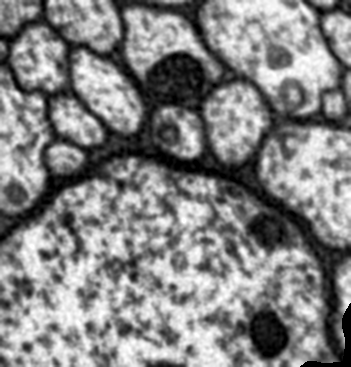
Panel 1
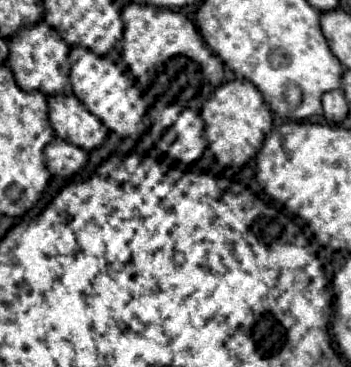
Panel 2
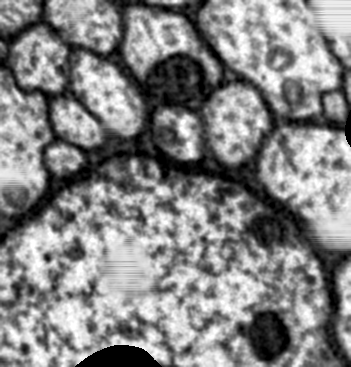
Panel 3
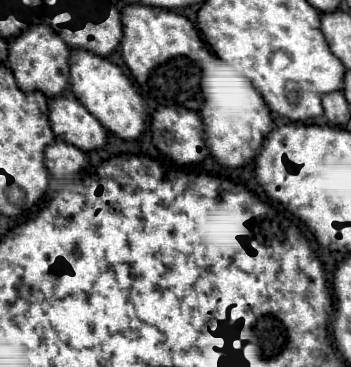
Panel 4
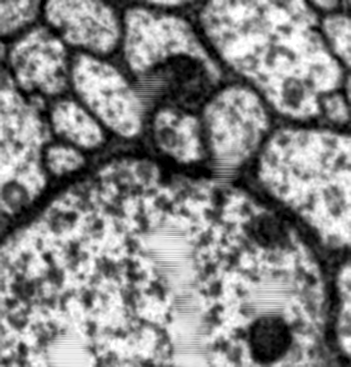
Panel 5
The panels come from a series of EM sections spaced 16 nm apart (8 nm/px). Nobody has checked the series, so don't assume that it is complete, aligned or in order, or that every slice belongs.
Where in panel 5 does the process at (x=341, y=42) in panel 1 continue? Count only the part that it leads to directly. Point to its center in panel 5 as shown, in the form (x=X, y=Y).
(x=350, y=40)

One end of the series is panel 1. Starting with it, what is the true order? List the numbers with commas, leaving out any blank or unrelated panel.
1, 2, 3, 4, 5

